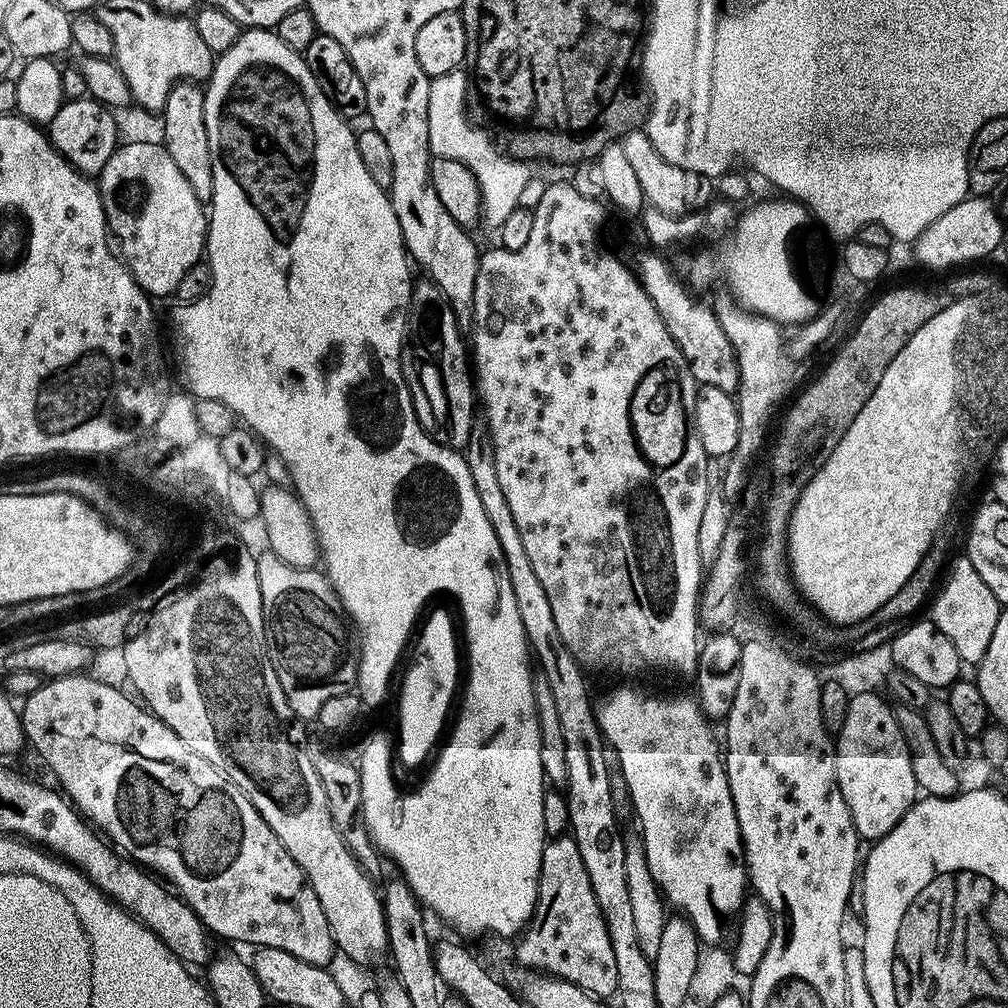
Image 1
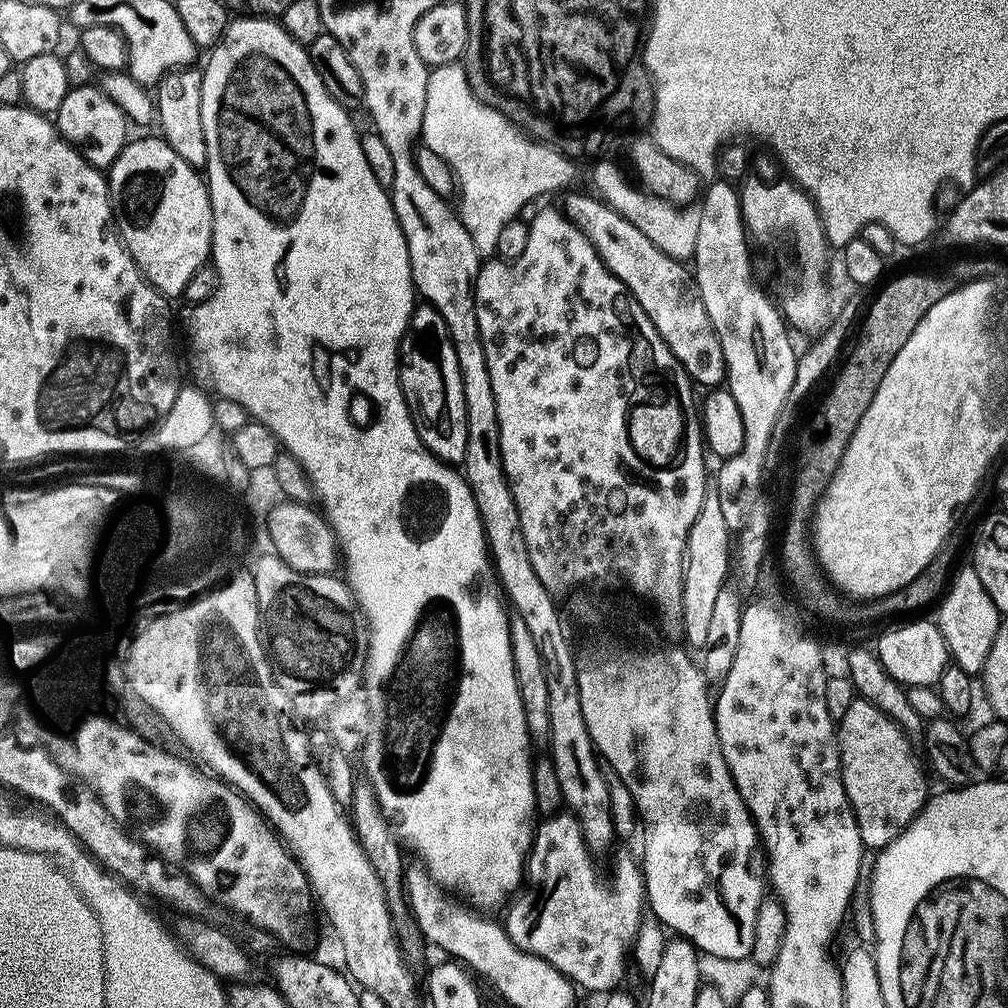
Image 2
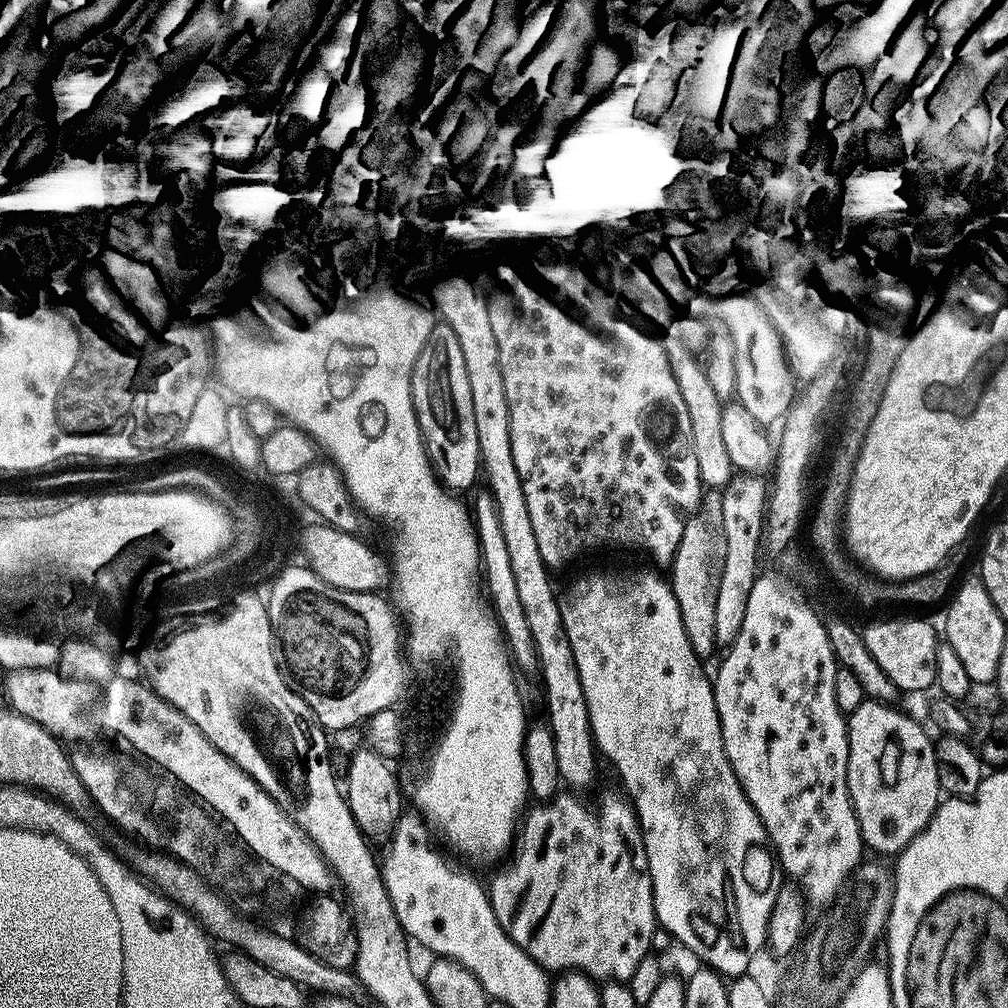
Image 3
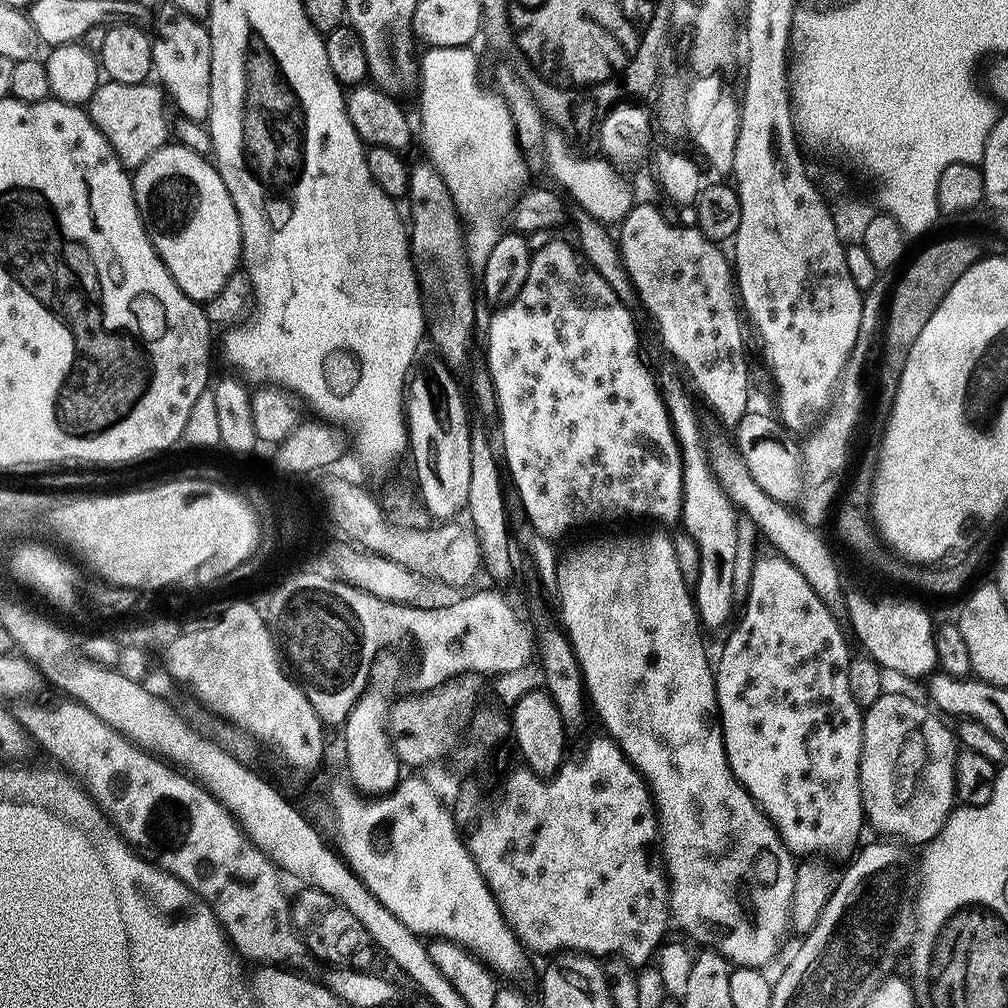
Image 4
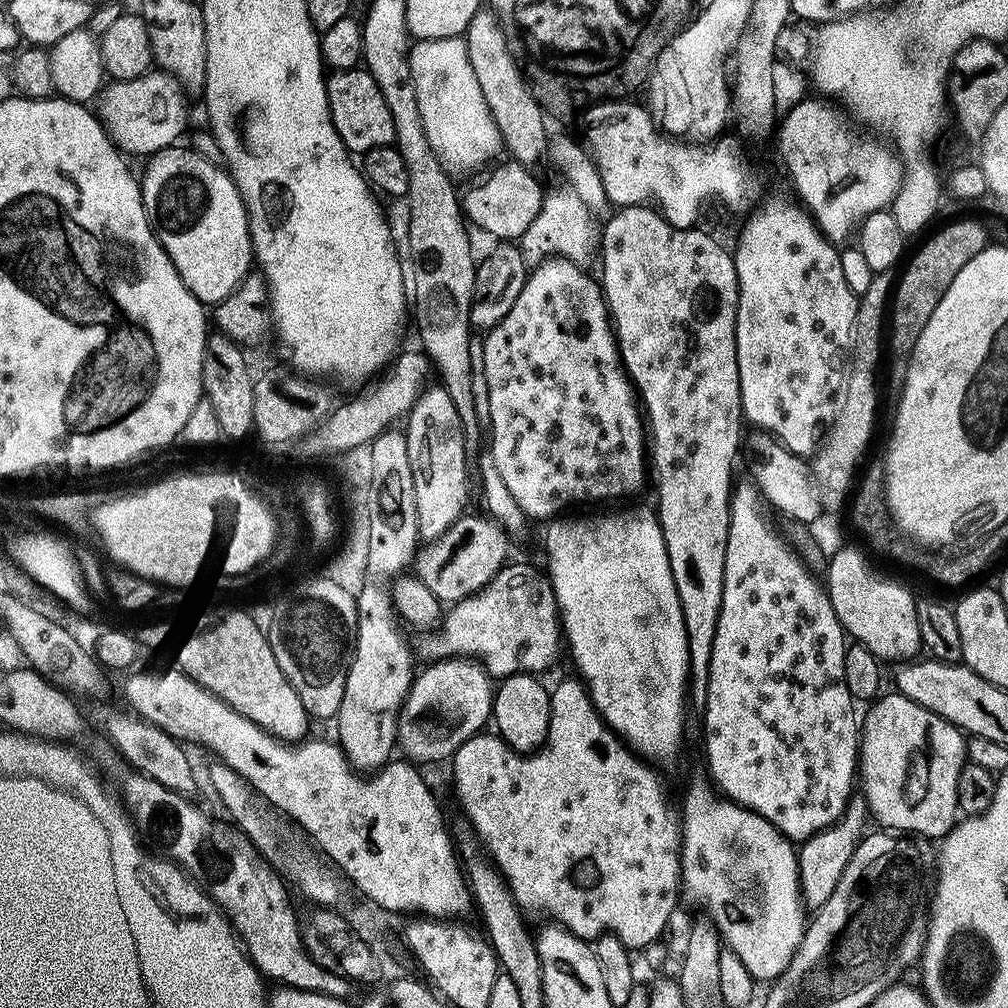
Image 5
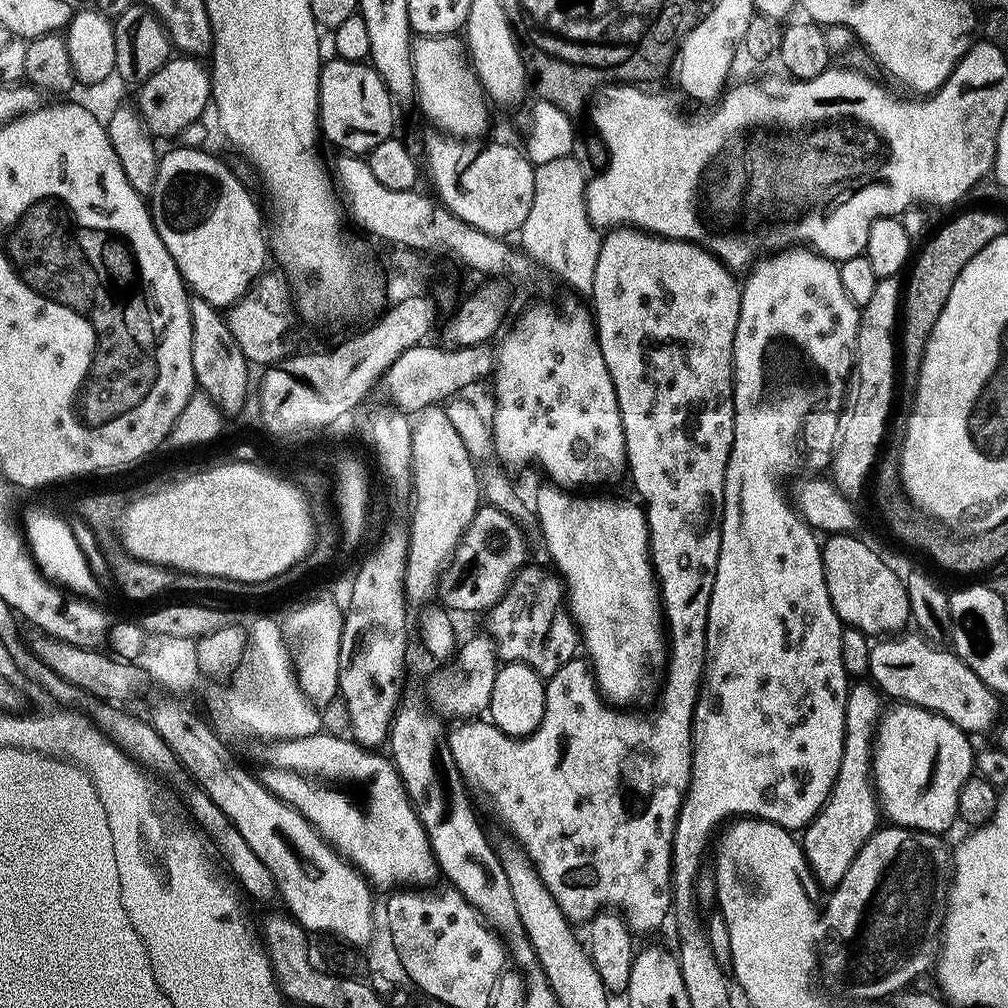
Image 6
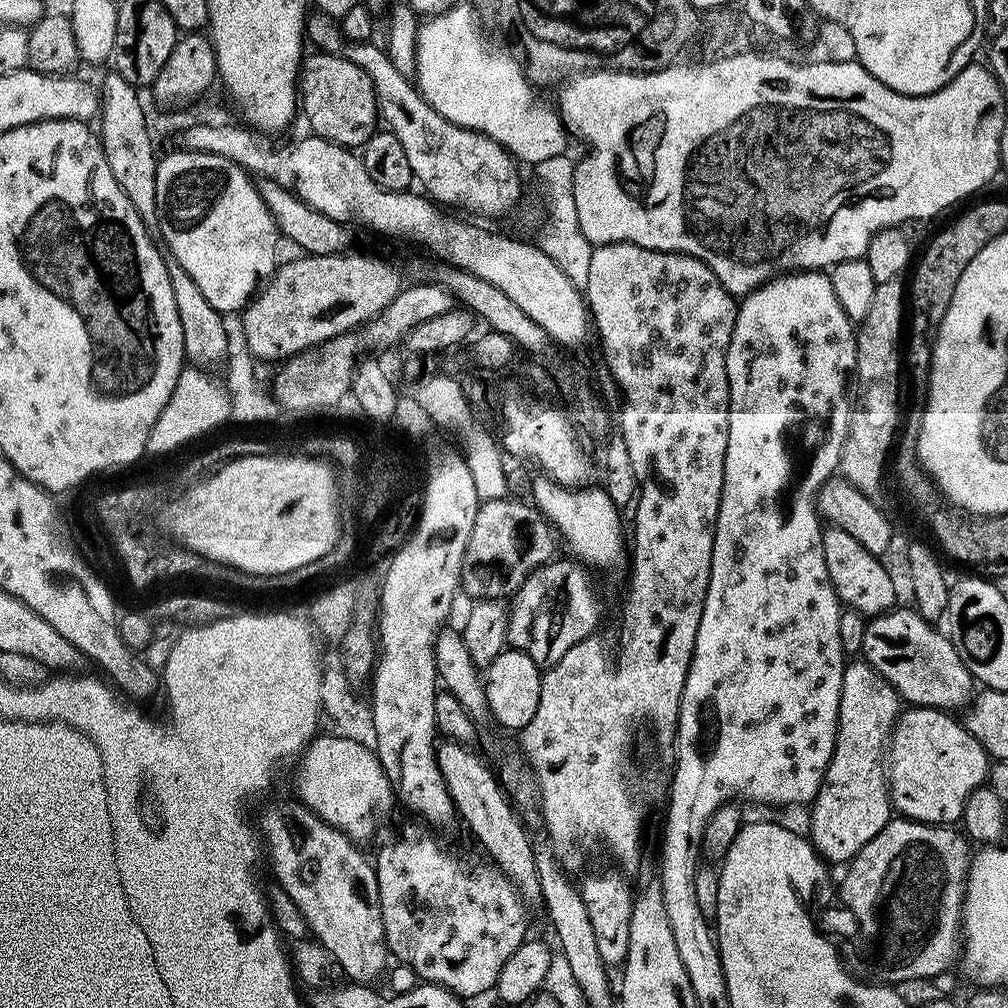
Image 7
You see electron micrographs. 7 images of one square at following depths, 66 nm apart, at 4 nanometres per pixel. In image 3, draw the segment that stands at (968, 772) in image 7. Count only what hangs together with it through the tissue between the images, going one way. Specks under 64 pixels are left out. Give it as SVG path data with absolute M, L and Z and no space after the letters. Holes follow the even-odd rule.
M865 698L856 710L850 713L847 717L848 721L848 789L850 790L850 798L852 805L856 811L858 818L858 826L860 833L864 839L865 845L869 849L872 848L876 852L892 852L898 854L915 836L932 821L932 816L935 815L937 808L942 803L942 789L940 787L940 763L936 760L936 745L933 738L928 737L928 732L915 720L912 716L907 716L904 712L899 712L898 707L891 703L884 703L878 699Z

